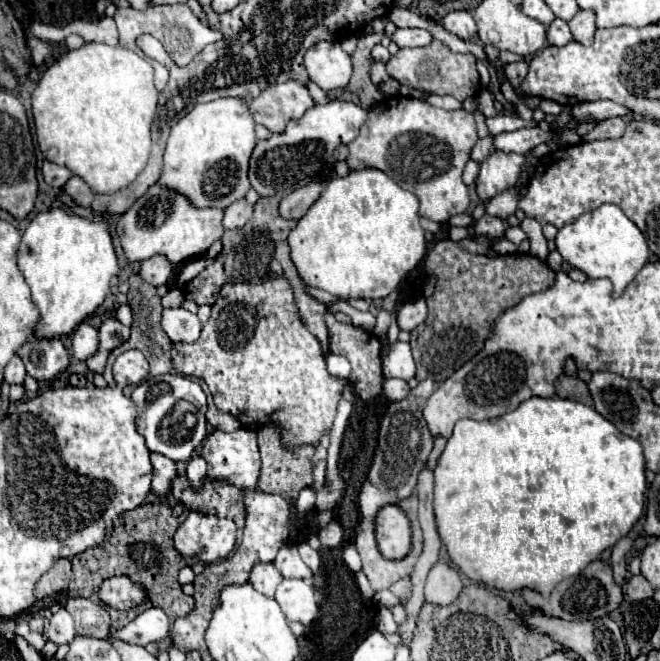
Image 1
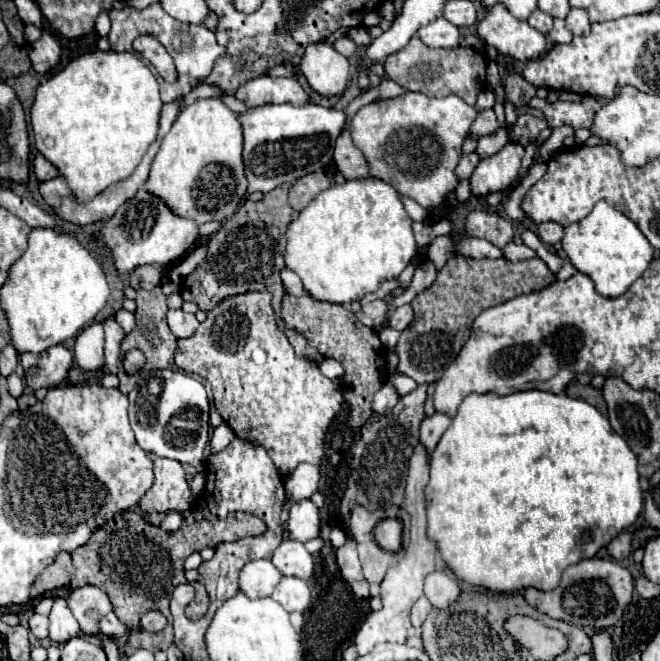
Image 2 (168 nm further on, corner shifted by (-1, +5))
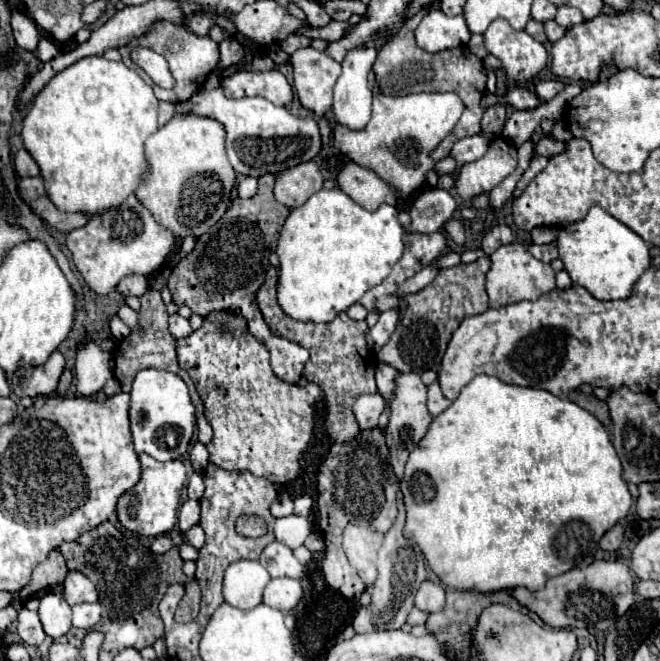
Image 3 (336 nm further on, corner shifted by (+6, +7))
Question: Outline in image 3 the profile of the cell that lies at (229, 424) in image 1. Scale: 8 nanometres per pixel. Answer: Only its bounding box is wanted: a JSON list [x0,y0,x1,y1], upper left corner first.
[112,289,212,443]

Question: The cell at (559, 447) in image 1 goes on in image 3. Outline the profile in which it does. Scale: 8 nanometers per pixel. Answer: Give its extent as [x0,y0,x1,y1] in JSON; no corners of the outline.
[400,375,632,591]

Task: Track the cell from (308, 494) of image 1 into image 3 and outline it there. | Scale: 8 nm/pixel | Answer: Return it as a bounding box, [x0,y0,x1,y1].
[274,515,312,549]

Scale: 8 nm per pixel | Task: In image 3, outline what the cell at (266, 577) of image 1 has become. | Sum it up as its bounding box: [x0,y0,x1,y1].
[224,561,270,611]

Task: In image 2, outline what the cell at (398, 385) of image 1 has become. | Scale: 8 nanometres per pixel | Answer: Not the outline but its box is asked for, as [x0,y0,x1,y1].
[373,381,399,413]

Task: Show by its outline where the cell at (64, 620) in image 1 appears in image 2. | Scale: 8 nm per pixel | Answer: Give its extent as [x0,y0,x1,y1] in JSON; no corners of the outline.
[49,599,79,643]

